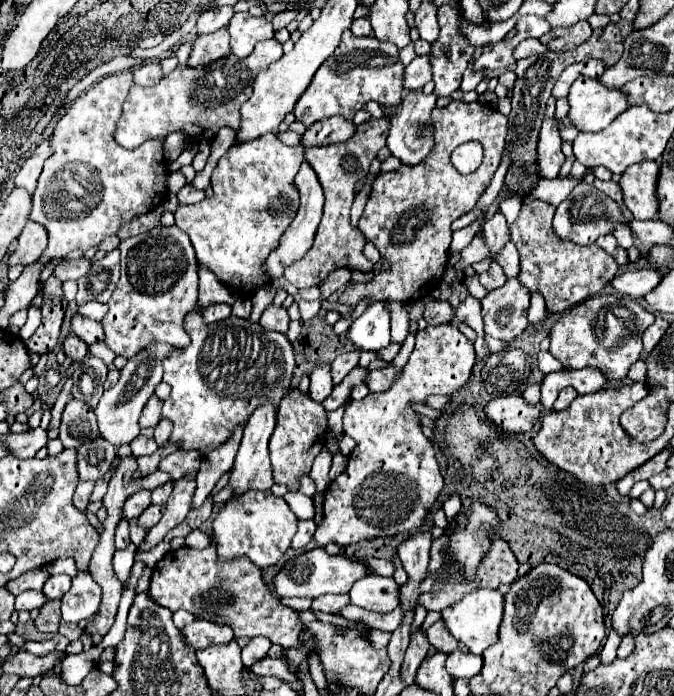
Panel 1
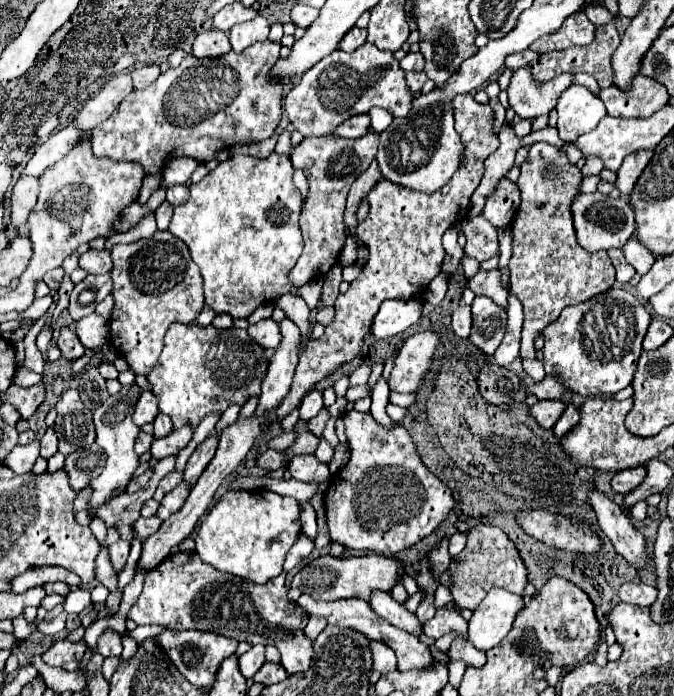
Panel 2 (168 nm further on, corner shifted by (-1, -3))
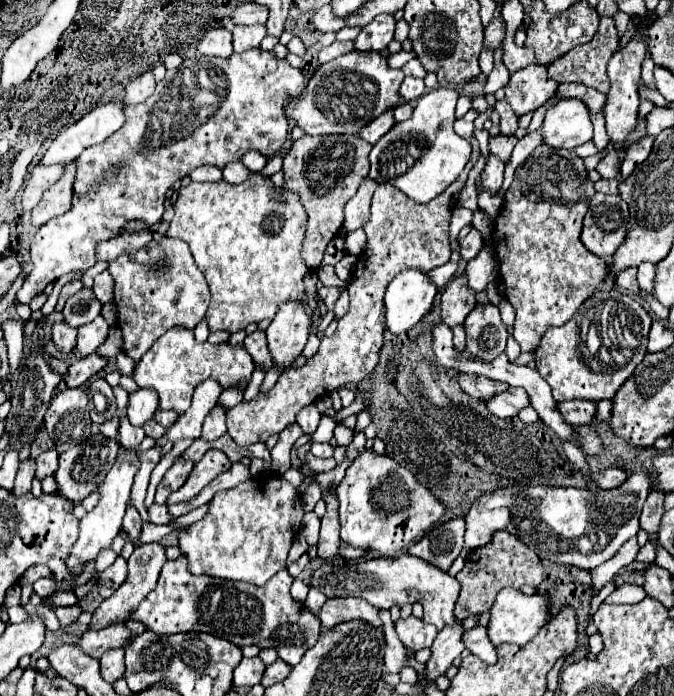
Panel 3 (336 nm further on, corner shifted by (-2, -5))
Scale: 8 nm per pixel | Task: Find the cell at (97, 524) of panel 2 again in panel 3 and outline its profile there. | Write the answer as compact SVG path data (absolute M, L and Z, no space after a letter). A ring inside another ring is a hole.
M111 548L103 549L95 561L96 570L98 572L103 572L114 563L117 556L118 555Z

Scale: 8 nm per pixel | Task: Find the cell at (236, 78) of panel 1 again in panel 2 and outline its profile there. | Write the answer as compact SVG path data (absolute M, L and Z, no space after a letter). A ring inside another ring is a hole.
M265 40L257 42L241 54L229 52L221 58L197 60L187 56L181 66L163 72L151 86L133 90L119 108L93 130L93 152L95 156L109 156L113 160L137 160L143 164L145 174L159 172L171 158L191 156L197 160L211 160L217 150L227 150L243 140L265 140L269 138L282 118L282 93L285 84L267 76L269 68L279 60L281 44Z

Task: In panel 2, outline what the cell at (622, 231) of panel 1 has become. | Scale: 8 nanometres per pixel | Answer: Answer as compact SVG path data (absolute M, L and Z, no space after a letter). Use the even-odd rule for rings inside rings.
M629 238L623 246L623 254L625 254L625 260L639 272L639 274L645 274L653 262L655 262L655 256L637 240L637 238Z

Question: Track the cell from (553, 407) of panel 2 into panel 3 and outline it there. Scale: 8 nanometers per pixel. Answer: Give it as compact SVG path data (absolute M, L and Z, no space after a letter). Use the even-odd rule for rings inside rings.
M568 400L560 402L558 410L570 424L590 424L596 414L596 402L592 400Z

